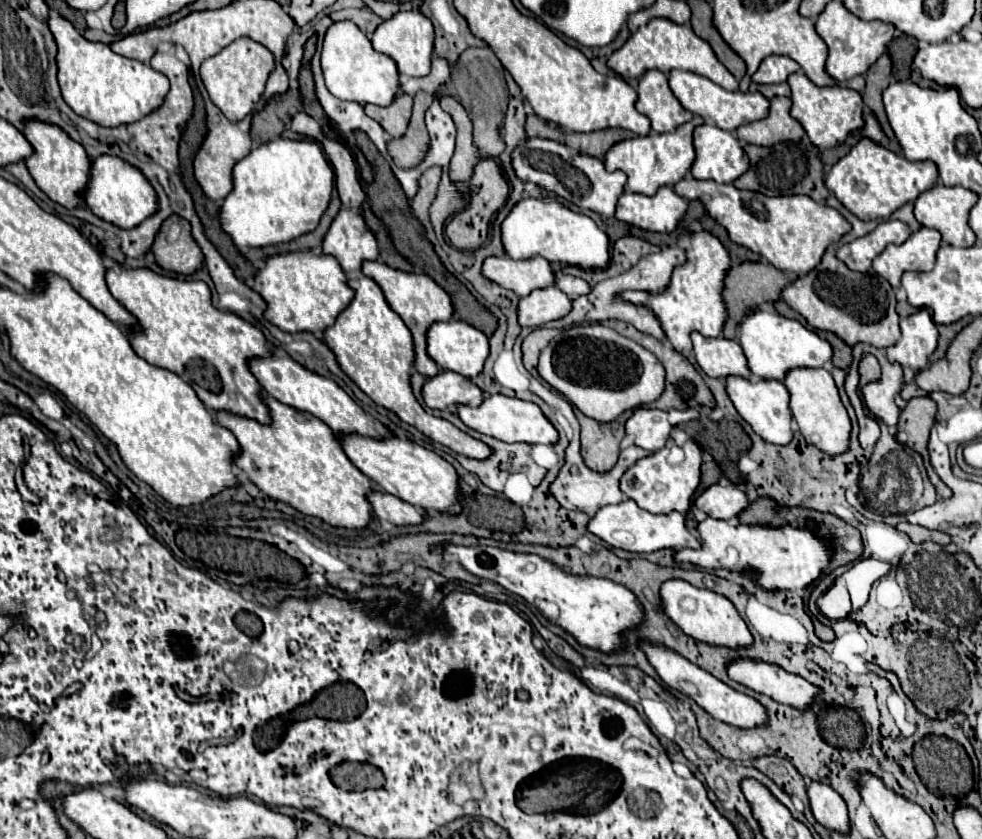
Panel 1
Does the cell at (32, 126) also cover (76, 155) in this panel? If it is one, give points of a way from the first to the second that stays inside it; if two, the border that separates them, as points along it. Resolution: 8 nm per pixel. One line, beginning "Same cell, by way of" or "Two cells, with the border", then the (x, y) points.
Same cell, by way of (76, 150)

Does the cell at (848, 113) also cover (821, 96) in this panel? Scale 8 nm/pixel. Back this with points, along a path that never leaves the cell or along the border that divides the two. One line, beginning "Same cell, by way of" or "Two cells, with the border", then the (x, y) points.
Same cell, by way of (831, 97)

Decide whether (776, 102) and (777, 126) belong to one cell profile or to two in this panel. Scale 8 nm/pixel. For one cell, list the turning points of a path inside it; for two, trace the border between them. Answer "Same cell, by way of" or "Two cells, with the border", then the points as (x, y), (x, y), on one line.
Same cell, by way of (782, 114)

